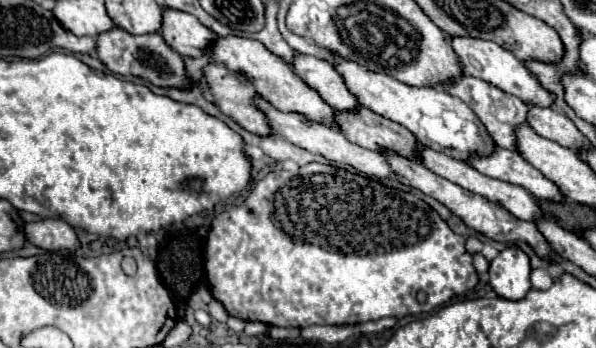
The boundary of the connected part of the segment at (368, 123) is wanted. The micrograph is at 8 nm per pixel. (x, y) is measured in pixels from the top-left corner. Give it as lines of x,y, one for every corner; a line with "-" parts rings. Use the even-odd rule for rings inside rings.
358,107
354,111
334,111
334,125
344,137
366,149
390,147
398,151
398,155
414,157
418,141
416,137
402,125
366,109

